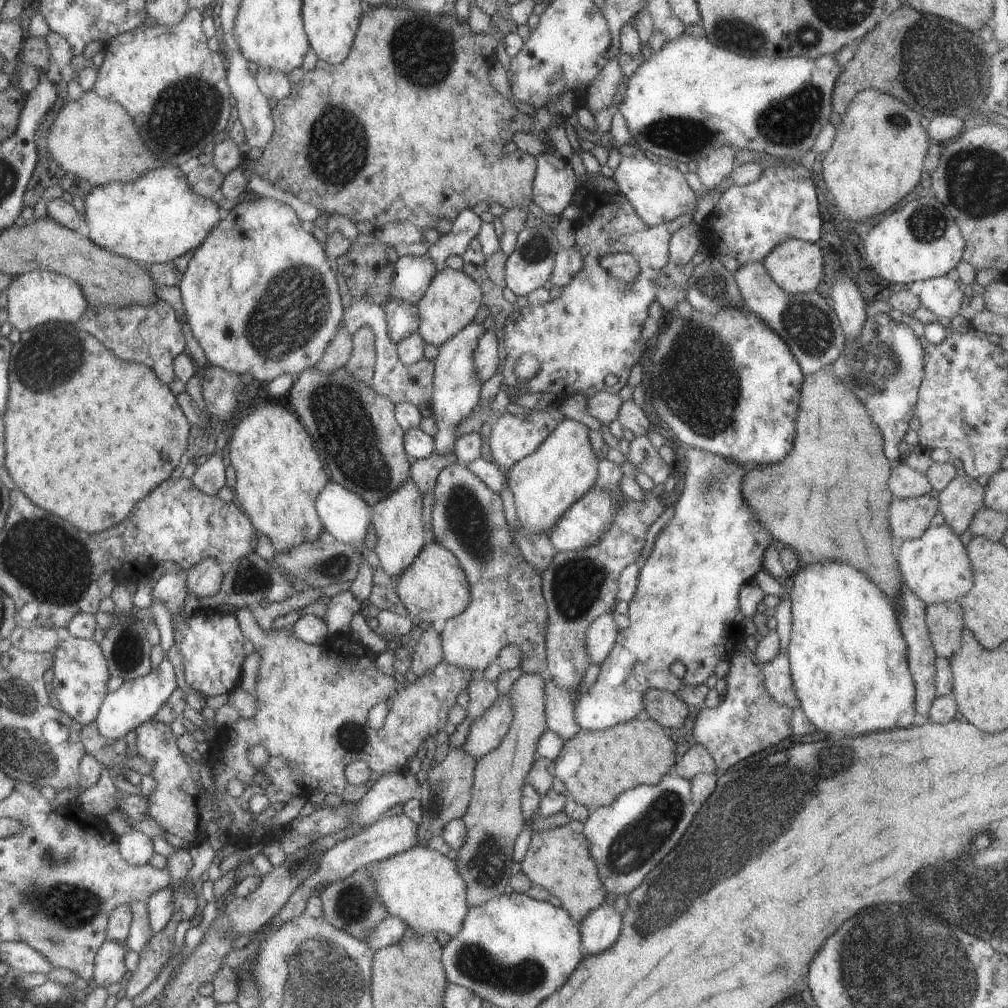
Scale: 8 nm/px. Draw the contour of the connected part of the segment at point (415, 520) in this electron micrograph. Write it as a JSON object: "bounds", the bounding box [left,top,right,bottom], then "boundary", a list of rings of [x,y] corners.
{"bounds":[371,478,427,583],"boundary":[[[411,478],[397,491],[372,508],[371,523],[378,533],[376,552],[380,567],[395,583],[421,554],[427,540],[422,520],[423,496]]]}

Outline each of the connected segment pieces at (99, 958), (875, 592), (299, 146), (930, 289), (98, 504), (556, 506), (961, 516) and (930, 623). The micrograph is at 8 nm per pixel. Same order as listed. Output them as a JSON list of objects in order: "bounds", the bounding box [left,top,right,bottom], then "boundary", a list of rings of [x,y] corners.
[{"bounds":[94,941,127,986],"boundary":[[[106,941],[96,954],[94,964],[94,980],[97,986],[108,986],[120,983],[126,974],[125,965],[127,947],[121,942]]]},{"bounds":[788,564,915,734],"boundary":[[[801,564],[790,587],[792,635],[788,646],[790,673],[800,708],[811,724],[826,734],[836,730],[864,734],[868,730],[904,728],[914,722],[915,685],[908,667],[907,645],[898,612],[877,585],[846,564]]]},{"bounds":[243,7,565,231],"boundary":[[[364,7],[363,16],[361,19],[361,24],[359,25],[356,39],[352,44],[352,49],[348,54],[346,60],[344,60],[341,64],[336,66],[330,65],[329,63],[323,62],[322,60],[318,60],[317,66],[310,71],[306,71],[304,74],[304,78],[298,82],[298,84],[291,84],[291,92],[286,96],[286,99],[280,100],[278,102],[278,106],[272,109],[272,117],[273,122],[275,125],[275,134],[273,135],[273,140],[269,143],[269,146],[264,149],[264,154],[261,155],[257,161],[251,161],[246,159],[245,163],[243,164],[243,168],[246,172],[248,170],[252,170],[252,173],[259,174],[264,178],[267,178],[272,182],[273,185],[280,187],[282,190],[286,190],[287,192],[293,194],[294,196],[298,197],[300,200],[304,202],[309,202],[316,206],[316,208],[322,210],[328,215],[343,215],[344,217],[348,218],[351,222],[359,224],[360,222],[367,221],[368,223],[372,223],[374,225],[375,230],[382,229],[384,226],[387,226],[391,223],[404,223],[408,222],[411,223],[413,226],[416,226],[416,229],[420,231],[425,231],[428,229],[435,228],[438,222],[442,219],[448,219],[449,221],[454,222],[454,220],[465,210],[465,209],[473,209],[479,202],[490,202],[491,197],[493,196],[501,196],[503,193],[508,193],[508,209],[528,209],[530,204],[533,203],[533,193],[534,193],[534,180],[536,177],[537,172],[537,158],[531,156],[529,153],[520,151],[517,148],[511,147],[512,145],[512,136],[518,132],[530,133],[533,130],[540,132],[540,131],[547,131],[550,127],[560,127],[563,126],[565,122],[565,117],[562,114],[552,115],[547,110],[546,107],[540,108],[536,110],[536,114],[534,116],[528,116],[526,113],[522,113],[516,106],[515,102],[512,100],[508,100],[508,98],[504,98],[502,94],[499,94],[492,86],[492,82],[490,81],[490,69],[493,63],[496,61],[496,53],[494,49],[494,40],[490,40],[490,36],[483,36],[483,35],[475,35],[472,30],[469,28],[469,25],[465,22],[462,23],[457,19],[455,15],[449,16],[431,16],[425,14],[424,12],[415,12],[411,9],[405,10],[399,7]]]},{"bounds":[910,275,965,323],"boundary":[[[947,275],[918,281],[910,290],[917,296],[922,307],[934,313],[939,321],[947,323],[960,313],[965,296],[955,279]]]},{"bounds":[5,322,191,535],"boundary":[[[52,322],[21,333],[20,341],[13,344],[9,363],[9,404],[5,423],[5,468],[14,480],[17,489],[28,496],[34,504],[48,513],[57,515],[70,522],[75,528],[94,534],[104,535],[112,527],[121,524],[130,517],[136,504],[142,501],[152,490],[170,478],[172,472],[186,461],[189,446],[191,423],[172,394],[169,386],[163,384],[148,366],[139,363],[125,362],[118,359],[104,344],[92,334],[81,330],[74,323]]]},{"bounds":[508,418,597,535],"boundary":[[[564,418],[546,441],[508,471],[508,485],[514,495],[519,524],[528,532],[548,535],[562,516],[596,483],[597,463],[588,427]]]},{"bounds":[937,474,985,536],"boundary":[[[966,474],[956,476],[940,491],[937,500],[947,526],[960,536],[971,526],[974,516],[985,508],[985,488]]]},{"bounds":[925,600,966,660],"boundary":[[[958,600],[927,606],[925,620],[937,657],[949,660],[955,656],[962,647],[961,633],[966,628]]]}]

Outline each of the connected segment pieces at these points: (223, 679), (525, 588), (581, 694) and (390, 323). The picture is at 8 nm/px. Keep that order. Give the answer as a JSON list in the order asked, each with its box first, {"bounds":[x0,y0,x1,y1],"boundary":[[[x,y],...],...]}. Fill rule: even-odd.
[{"bounds":[172,607,247,698],"boundary":[[[198,607],[194,615],[184,618],[181,615],[172,617],[174,633],[180,642],[175,642],[178,652],[182,655],[186,683],[192,689],[201,692],[206,698],[227,694],[235,691],[242,681],[244,642],[247,640],[239,626],[235,614],[228,611]]]},{"bounds":[432,463,548,674],"boundary":[[[450,463],[437,477],[432,513],[434,540],[458,558],[472,596],[466,611],[446,621],[439,634],[444,661],[474,673],[484,672],[506,646],[517,645],[523,655],[524,670],[545,674],[548,608],[542,578],[527,564],[512,538],[502,498],[466,465]]]},{"bounds":[574,446,775,731],"boundary":[[[686,446],[677,447],[679,457],[671,464],[671,475],[675,480],[675,485],[680,480],[684,481],[684,492],[680,496],[676,504],[674,518],[667,523],[667,526],[657,536],[652,553],[646,560],[646,564],[642,568],[638,576],[638,585],[634,598],[629,603],[630,626],[618,632],[614,647],[604,663],[599,666],[599,676],[596,682],[588,687],[579,687],[579,692],[574,693],[575,718],[576,722],[582,729],[592,731],[604,731],[618,724],[626,723],[628,720],[635,720],[637,717],[644,715],[645,711],[645,693],[651,689],[658,691],[667,691],[676,695],[684,686],[692,687],[706,683],[708,677],[715,672],[715,668],[719,662],[725,659],[732,659],[735,654],[735,649],[741,640],[746,639],[745,630],[743,628],[743,615],[740,611],[738,593],[741,587],[748,582],[753,581],[753,576],[763,569],[763,555],[766,550],[774,544],[775,540],[759,523],[745,502],[742,493],[742,482],[748,468],[742,467],[733,461],[710,455],[708,452],[689,448]],[[676,661],[680,661],[686,667],[684,678],[676,678],[670,671],[670,666]]]},{"bounds":[385,298,419,345],"boundary":[[[391,298],[385,305],[389,340],[398,345],[411,333],[419,331],[419,313],[416,305]]]}]

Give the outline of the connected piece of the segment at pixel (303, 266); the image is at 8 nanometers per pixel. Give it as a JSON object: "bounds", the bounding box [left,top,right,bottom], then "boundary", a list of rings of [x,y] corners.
{"bounds":[179,197,343,384],"boundary":[[[261,197],[258,200],[252,200],[252,202],[238,203],[236,207],[228,212],[228,216],[224,220],[220,220],[219,223],[209,233],[203,244],[196,249],[196,254],[190,260],[188,269],[182,276],[179,285],[187,322],[192,328],[194,337],[202,346],[209,365],[222,368],[240,377],[243,374],[250,374],[260,384],[268,384],[284,373],[290,373],[295,378],[305,369],[315,367],[324,357],[326,348],[338,332],[336,329],[338,324],[343,320],[343,306],[339,286],[336,274],[330,267],[328,258],[324,253],[325,246],[318,242],[310,232],[309,227],[303,224],[290,206],[272,198]]]}

